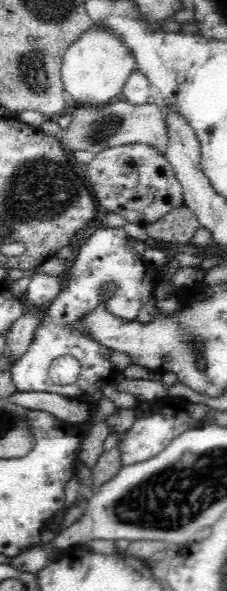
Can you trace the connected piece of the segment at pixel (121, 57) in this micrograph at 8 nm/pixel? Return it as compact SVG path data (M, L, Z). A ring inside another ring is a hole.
M92 26L66 49L61 63L61 80L77 106L105 106L120 98L128 76L136 70L134 53L106 27Z

